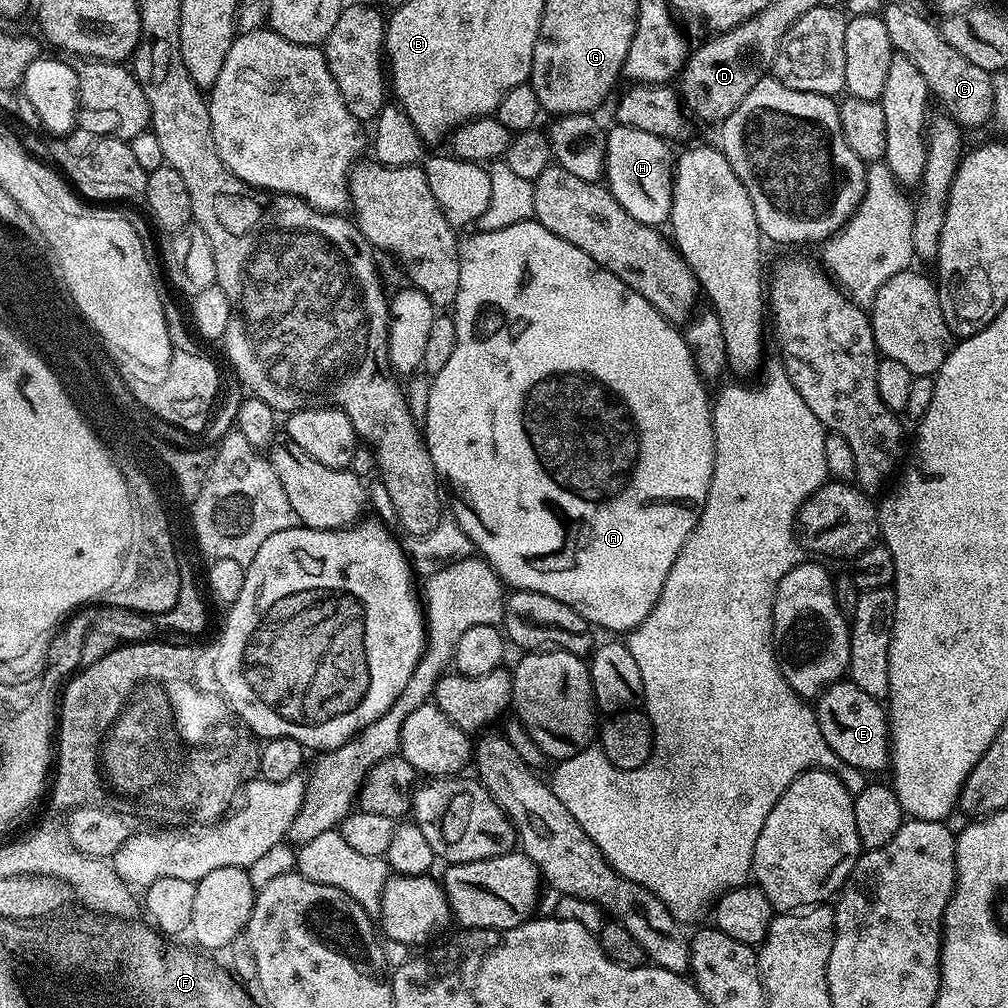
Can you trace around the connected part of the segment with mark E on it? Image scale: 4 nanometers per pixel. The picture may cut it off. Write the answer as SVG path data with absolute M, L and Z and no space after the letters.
M845 678L829 684L814 700L816 721L822 730L822 738L826 738L826 746L838 754L841 764L849 764L865 774L880 772L890 764L890 737L888 735L888 714L885 705L881 701L870 698L866 690L858 690L858 686Z

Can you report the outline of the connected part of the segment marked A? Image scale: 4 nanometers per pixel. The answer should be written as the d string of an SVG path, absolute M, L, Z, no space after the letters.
M536 219L523 220L514 226L506 226L502 230L493 232L476 230L473 236L468 236L465 240L463 237L459 241L459 245L458 298L454 305L456 345L454 354L450 354L446 366L442 366L442 370L438 370L431 377L432 385L428 388L428 405L424 408L424 420L422 416L422 435L427 443L430 458L436 467L437 477L447 487L448 484L452 487L452 496L456 499L452 504L453 513L451 512L451 515L461 530L468 535L471 547L488 561L489 566L499 574L505 585L516 590L530 590L538 594L546 594L550 598L558 598L558 602L566 602L570 605L589 626L595 626L597 629L599 629L598 627L609 628L612 634L620 634L616 632L627 634L647 618L650 610L654 610L654 606L662 594L662 586L666 586L666 574L670 574L670 566L674 566L674 558L678 558L686 538L694 530L694 526L706 506L706 494L710 490L710 482L714 474L714 430L712 429L710 392L708 396L709 385L696 368L692 349L684 341L684 333L677 325L671 324L662 313L654 310L654 306L650 306L650 302L646 302L646 298L642 298L642 294L630 290L626 286L626 282L614 278L614 274L610 274L610 270L598 266L598 262L594 262L594 258L590 258L590 254L586 254L578 246L566 242L566 238L558 238L558 234L550 234L550 230L546 230L546 226L539 224Z

